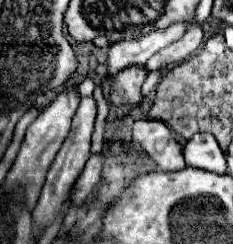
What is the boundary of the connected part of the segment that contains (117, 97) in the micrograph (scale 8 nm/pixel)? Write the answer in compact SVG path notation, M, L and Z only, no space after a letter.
M131 67L125 69L123 73L117 73L113 81L113 91L111 91L111 103L113 105L129 105L129 109L141 109L143 105L143 95L141 95L141 85L147 77L145 67Z

